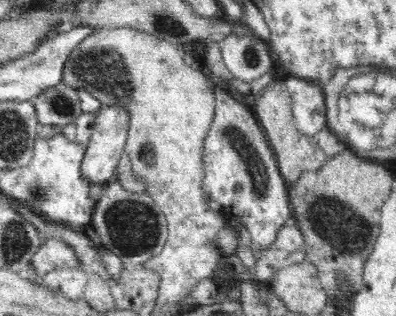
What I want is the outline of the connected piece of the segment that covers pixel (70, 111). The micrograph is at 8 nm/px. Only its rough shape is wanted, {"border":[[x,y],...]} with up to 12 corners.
{"border":[[63,80],[33,103],[40,126],[69,124],[83,111]]}

